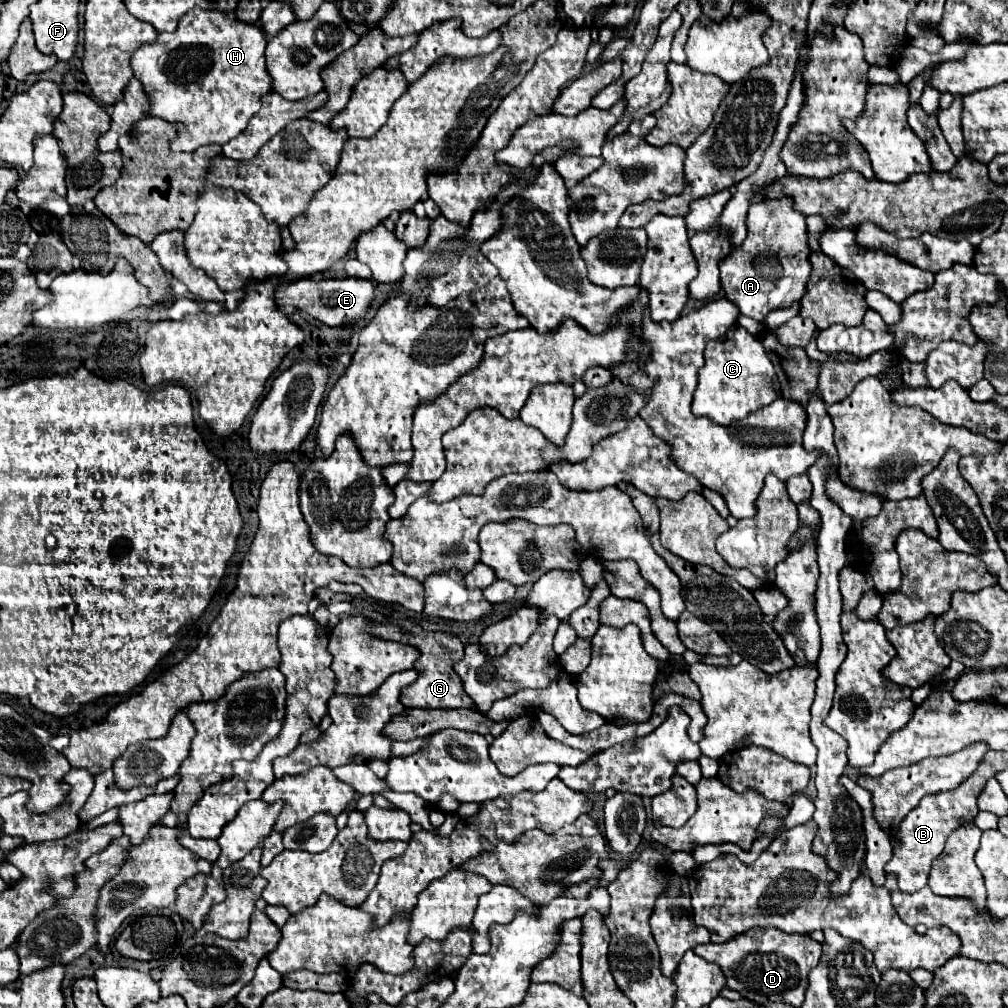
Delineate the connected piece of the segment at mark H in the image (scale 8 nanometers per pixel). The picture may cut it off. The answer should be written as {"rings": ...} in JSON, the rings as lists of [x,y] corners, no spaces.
{"rings":[[[190,9],[174,33],[160,33],[154,45],[140,45],[132,55],[132,71],[150,93],[150,115],[180,123],[178,137],[170,143],[172,151],[196,151],[202,145],[224,145],[238,137],[248,121],[260,111],[260,99],[272,93],[272,77],[266,69],[266,31],[258,25],[244,23],[228,13]]]}

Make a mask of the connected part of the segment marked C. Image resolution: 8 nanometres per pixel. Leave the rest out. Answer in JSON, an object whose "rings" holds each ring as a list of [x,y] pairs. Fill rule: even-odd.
{"rings":[[[734,323],[720,339],[706,345],[704,359],[706,365],[698,371],[698,387],[692,401],[692,413],[696,417],[708,417],[718,425],[730,425],[732,419],[742,419],[754,409],[782,399],[778,377],[762,343],[738,323]]]}

